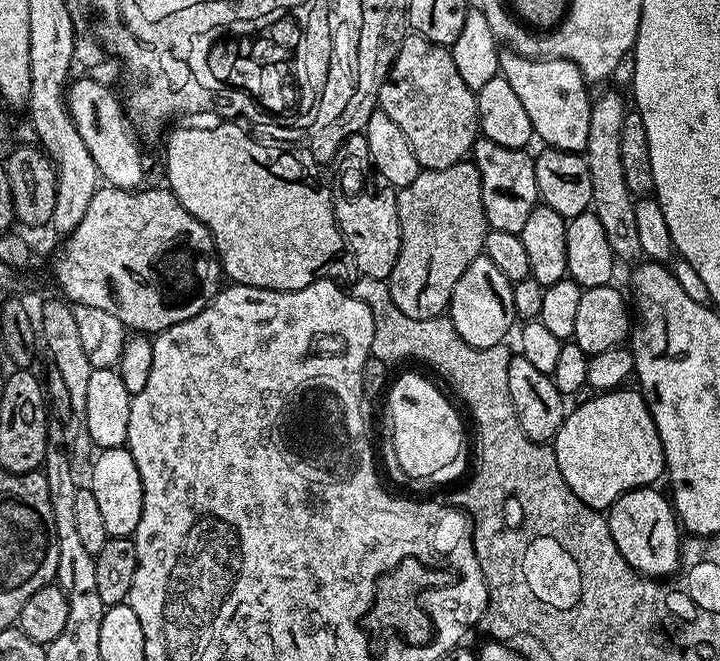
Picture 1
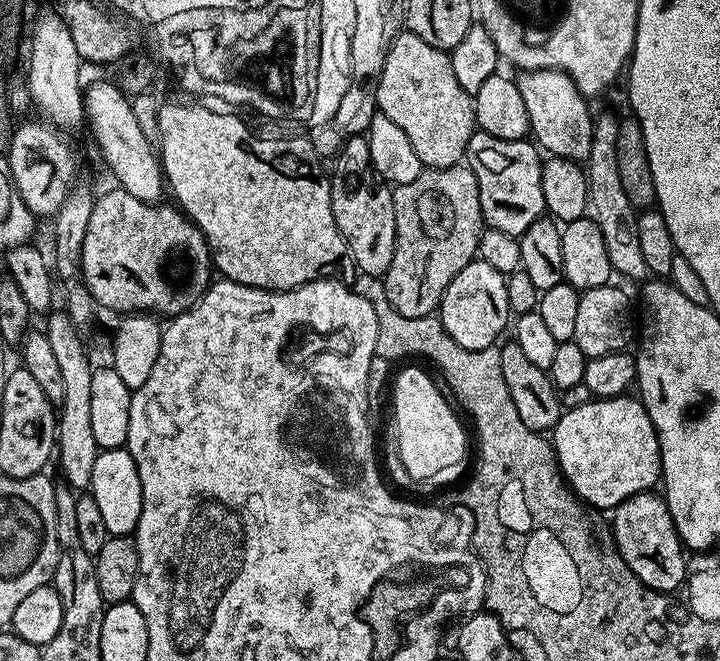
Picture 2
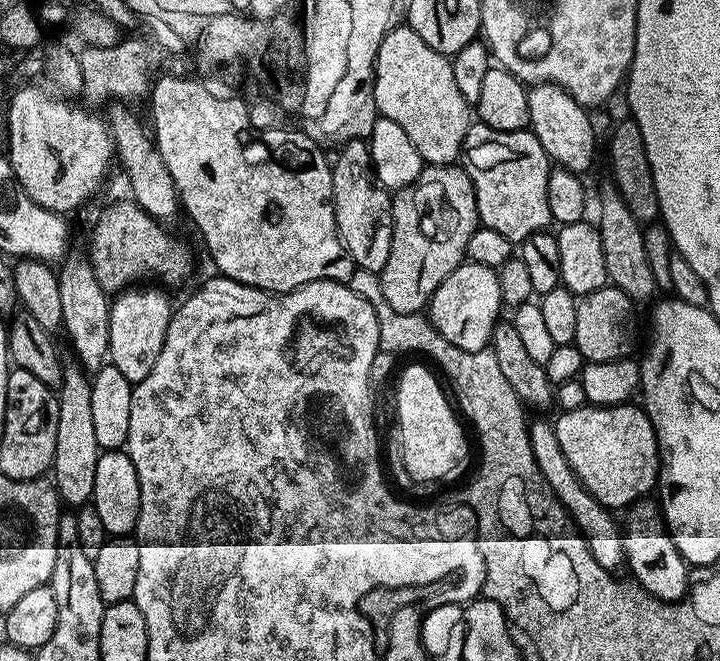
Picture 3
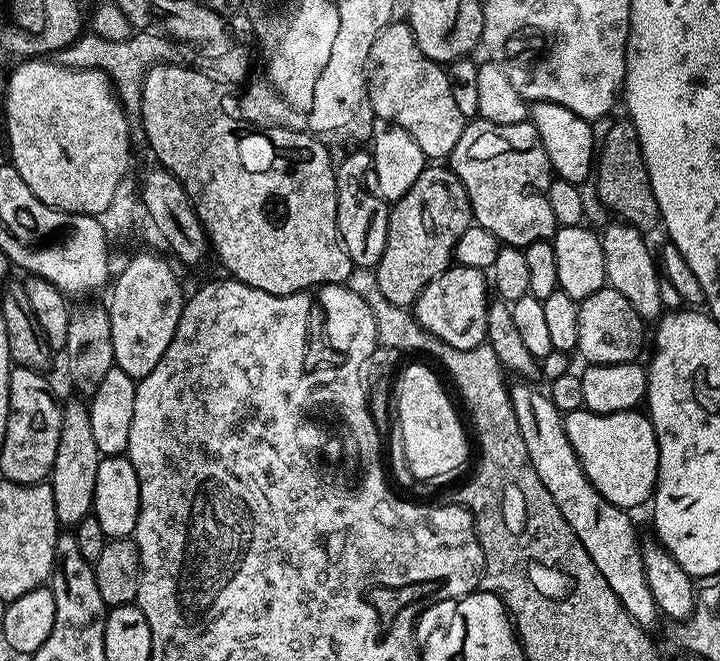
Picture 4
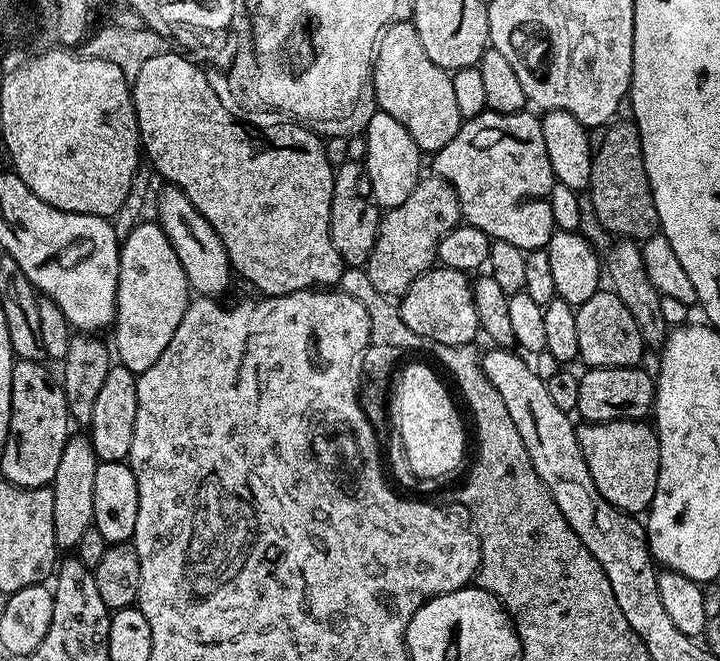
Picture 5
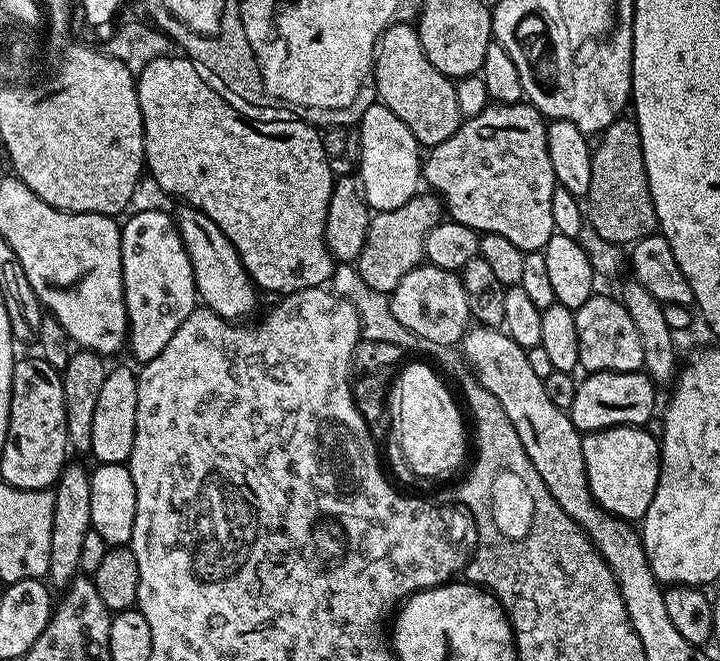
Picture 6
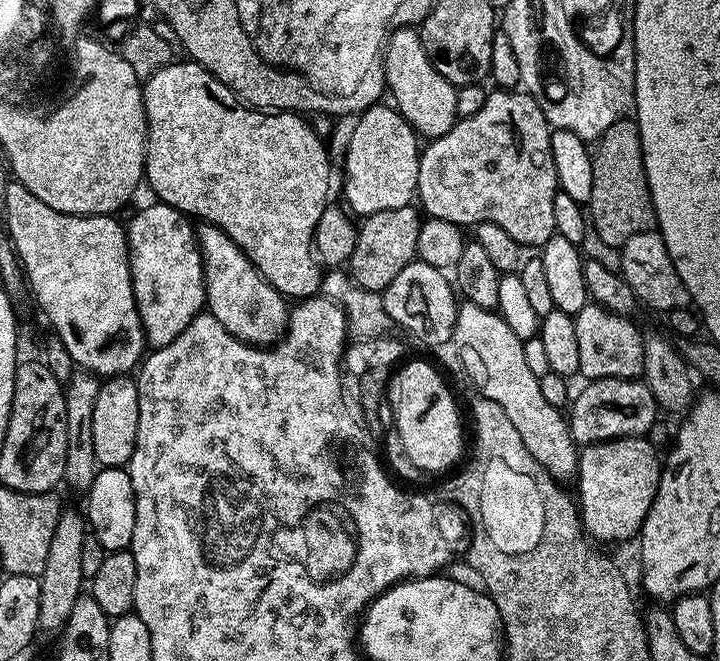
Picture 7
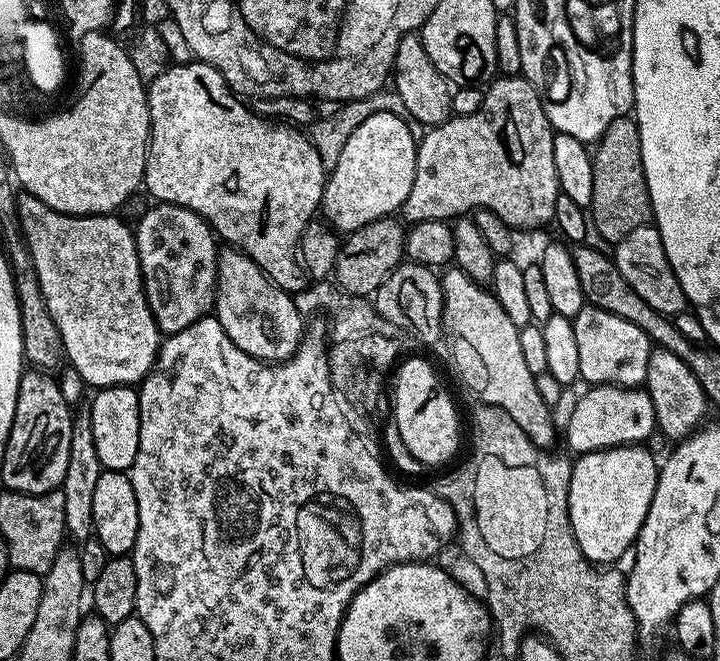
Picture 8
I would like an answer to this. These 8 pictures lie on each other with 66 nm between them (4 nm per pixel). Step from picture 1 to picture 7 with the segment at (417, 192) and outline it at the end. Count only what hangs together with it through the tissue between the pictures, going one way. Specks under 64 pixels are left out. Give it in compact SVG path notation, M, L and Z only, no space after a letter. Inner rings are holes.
M412 204L394 210L378 210L363 217L358 224L354 254L347 262L352 279L366 290L383 293L390 282L398 278L398 270L417 259L416 247L421 223L421 213Z

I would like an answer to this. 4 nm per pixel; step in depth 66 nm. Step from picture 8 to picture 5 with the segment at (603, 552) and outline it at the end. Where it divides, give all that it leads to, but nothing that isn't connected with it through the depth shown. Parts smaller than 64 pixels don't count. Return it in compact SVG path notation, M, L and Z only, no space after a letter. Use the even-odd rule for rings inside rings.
M611 420L601 424L584 422L577 427L576 437L578 446L582 446L582 458L586 458L586 466L590 466L590 478L594 478L594 486L598 486L598 494L602 494L606 502L633 514L643 513L652 505L654 490L658 486L660 443L651 423L644 420Z

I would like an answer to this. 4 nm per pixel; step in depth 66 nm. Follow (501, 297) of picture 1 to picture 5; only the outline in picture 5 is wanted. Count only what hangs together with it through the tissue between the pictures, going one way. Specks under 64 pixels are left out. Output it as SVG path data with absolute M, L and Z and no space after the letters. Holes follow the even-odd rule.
M433 266L423 272L399 297L398 307L402 322L414 330L414 334L427 336L432 344L446 346L468 346L480 332L478 310L474 306L472 280L469 273Z

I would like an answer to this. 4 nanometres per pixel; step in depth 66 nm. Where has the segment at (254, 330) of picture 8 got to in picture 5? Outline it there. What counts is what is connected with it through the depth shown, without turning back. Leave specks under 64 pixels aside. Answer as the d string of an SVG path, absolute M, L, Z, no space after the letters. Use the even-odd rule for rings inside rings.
M170 183L163 185L164 189L156 196L156 216L161 230L170 238L170 246L174 246L174 254L178 254L178 262L182 262L182 270L186 270L188 287L197 297L210 296L213 298L223 297L223 292L234 281L232 263L226 254L226 246L222 246L222 238L202 218L202 214L186 198L181 188L176 188Z

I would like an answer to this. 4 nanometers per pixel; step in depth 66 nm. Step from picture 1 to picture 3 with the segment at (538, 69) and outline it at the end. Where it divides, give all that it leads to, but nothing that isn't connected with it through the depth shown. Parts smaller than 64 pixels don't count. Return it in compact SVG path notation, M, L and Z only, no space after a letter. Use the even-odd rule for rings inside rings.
M540 82L528 88L528 122L530 130L542 142L549 161L577 174L592 164L596 152L596 132L592 129L589 109L575 100L564 88L551 82Z

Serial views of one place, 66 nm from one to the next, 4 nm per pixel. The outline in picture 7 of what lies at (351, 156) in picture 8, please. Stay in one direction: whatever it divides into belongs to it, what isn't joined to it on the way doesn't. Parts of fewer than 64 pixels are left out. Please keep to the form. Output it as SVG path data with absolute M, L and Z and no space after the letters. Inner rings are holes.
M373 103L371 108L359 113L354 138L351 139L349 152L342 161L343 203L360 218L378 210L394 210L412 204L416 196L418 162L422 151L421 145L416 145L418 134L404 121L395 107L385 104Z

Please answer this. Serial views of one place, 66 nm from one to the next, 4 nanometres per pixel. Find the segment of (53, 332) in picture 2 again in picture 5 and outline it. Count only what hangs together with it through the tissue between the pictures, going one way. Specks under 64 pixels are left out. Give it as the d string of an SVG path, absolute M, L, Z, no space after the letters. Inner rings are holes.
M74 434L69 437L50 485L54 494L54 538L57 549L75 549L82 540L82 535L93 525L94 479L99 463L92 441L87 435Z

